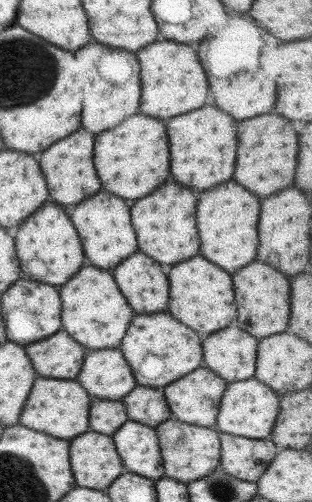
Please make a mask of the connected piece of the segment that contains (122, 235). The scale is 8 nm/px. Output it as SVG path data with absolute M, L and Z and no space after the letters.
M98 191L92 196L92 199L86 198L66 209L68 209L66 213L68 213L82 249L84 249L84 257L90 261L90 265L94 265L98 269L114 269L120 261L136 251L135 233L132 231L130 215L128 215L130 207L126 205L124 199Z

